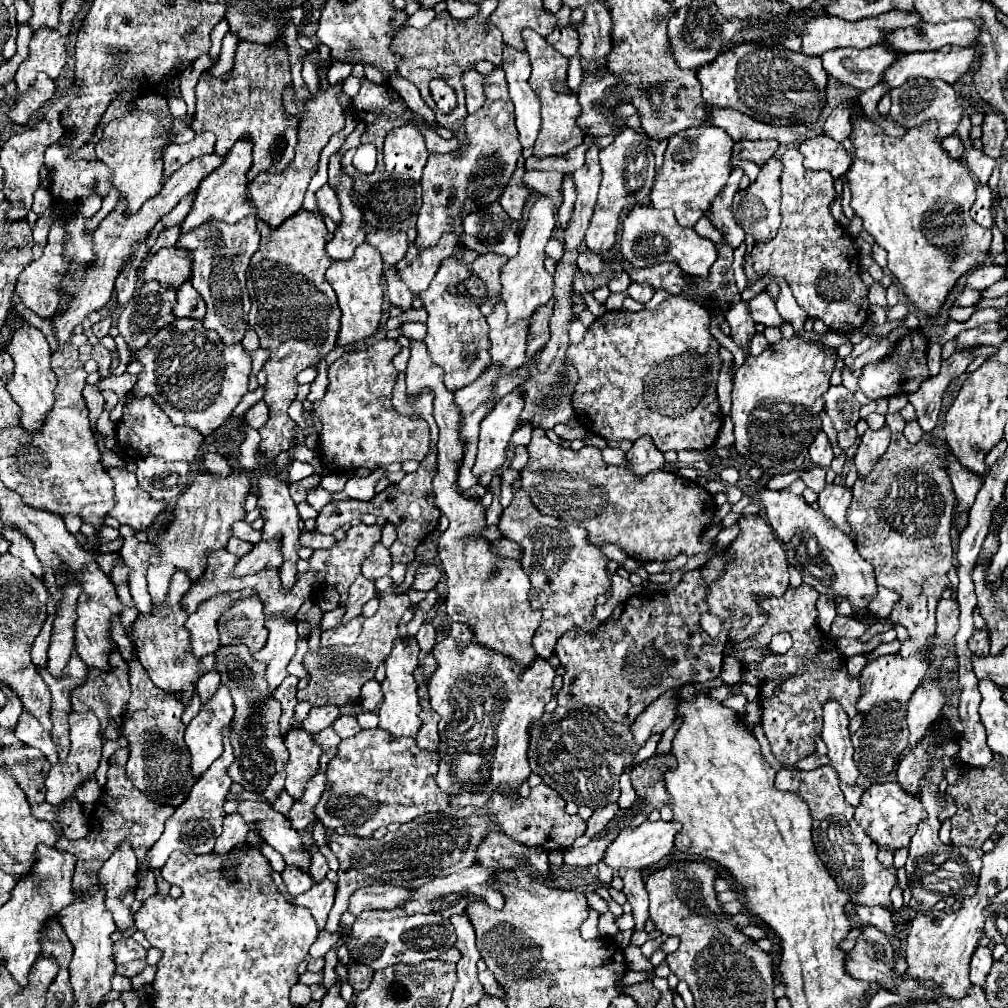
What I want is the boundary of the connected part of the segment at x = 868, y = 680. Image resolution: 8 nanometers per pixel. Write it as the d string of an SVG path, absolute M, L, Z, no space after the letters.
M884 655L878 657L874 661L870 661L862 673L860 673L860 689L862 689L862 697L856 703L856 709L860 715L868 715L872 711L872 707L880 707L886 705L888 701L896 701L900 705L908 703L908 699L912 697L912 693L916 691L916 687L920 685L920 681L924 679L926 673L926 661L924 655L914 655L910 659L902 659L900 655Z

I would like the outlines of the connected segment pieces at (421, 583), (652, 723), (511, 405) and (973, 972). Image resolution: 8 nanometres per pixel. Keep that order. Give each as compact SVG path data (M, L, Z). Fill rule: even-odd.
M434 563L420 565L420 567L416 569L416 577L414 577L412 589L418 589L418 591L432 591L440 579L442 579L442 571L440 571Z
M672 689L660 695L660 699L656 699L654 703L650 703L646 711L640 713L636 721L630 725L630 733L636 745L642 747L652 735L664 733L674 723L676 705L672 703L670 697L672 697Z
M510 391L488 417L480 423L480 439L478 439L478 455L474 465L474 475L480 477L486 471L500 469L504 465L504 449L512 439L512 433L520 427L520 413L524 409L524 391Z
M976 947L976 951L972 953L970 959L970 981L974 985L984 985L984 979L992 967L992 955L990 955L990 947Z

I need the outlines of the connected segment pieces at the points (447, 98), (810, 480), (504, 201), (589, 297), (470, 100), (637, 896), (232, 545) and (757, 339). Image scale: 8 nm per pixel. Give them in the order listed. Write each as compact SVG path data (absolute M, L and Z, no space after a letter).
M436 77L429 84L430 91L438 109L442 113L452 113L456 109L456 93L454 89L446 83L446 79Z
M812 469L801 476L801 479L806 483L807 487L819 493L826 485L826 473L822 469Z
M522 159L522 167L520 163L516 165L516 171L510 179L510 185L504 187L502 195L500 195L500 205L504 207L504 211L512 217L512 219L520 219L520 213L522 213L522 207L526 203L526 197L528 197L528 189L526 185L520 181L524 173L524 159Z
M585 292L583 294L583 299L586 303L587 308L592 312L596 318L600 318L607 309L604 304L598 302L591 293Z
M468 71L462 79L464 83L464 89L466 89L466 109L468 113L474 113L478 111L484 101L486 101L486 91L484 91L484 77L478 73L478 71Z
M638 869L632 871L620 871L620 877L624 881L626 899L632 905L632 917L634 917L634 931L644 931L644 923L650 919L648 915L648 895L644 889L642 873Z
M230 537L228 545L226 545L226 551L228 551L228 553L234 553L236 557L244 557L244 555L248 555L252 549L254 549L254 545L252 545L250 541L242 541L242 539L238 539L238 537Z
M756 333L756 335L752 337L750 345L748 345L748 351L750 351L750 355L760 355L766 347L768 347L768 341L764 339L764 335L762 335L762 333Z

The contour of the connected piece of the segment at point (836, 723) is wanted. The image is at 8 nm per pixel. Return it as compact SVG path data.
M828 699L824 703L824 727L822 727L822 739L828 745L828 757L832 761L832 767L838 771L838 777L842 783L856 783L858 767L854 765L854 747L850 741L848 731L848 715L840 707L836 699Z

